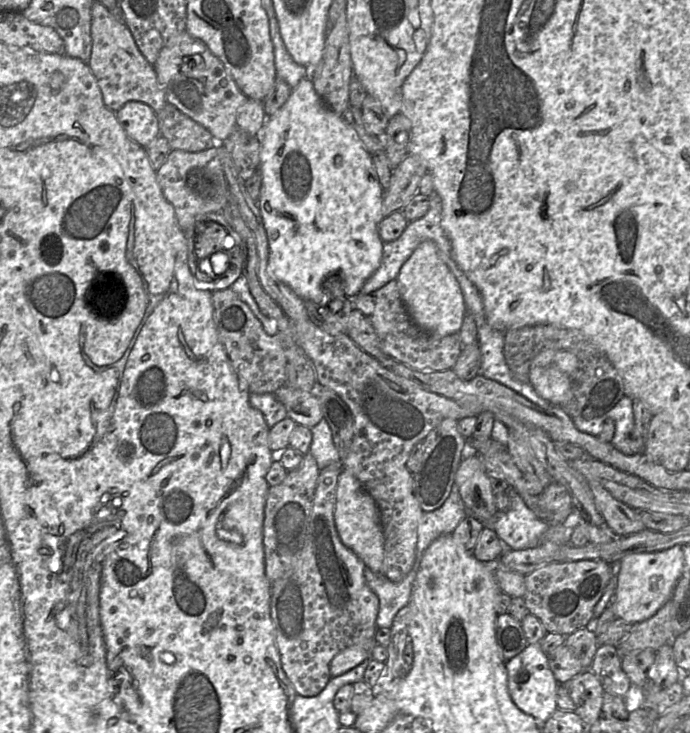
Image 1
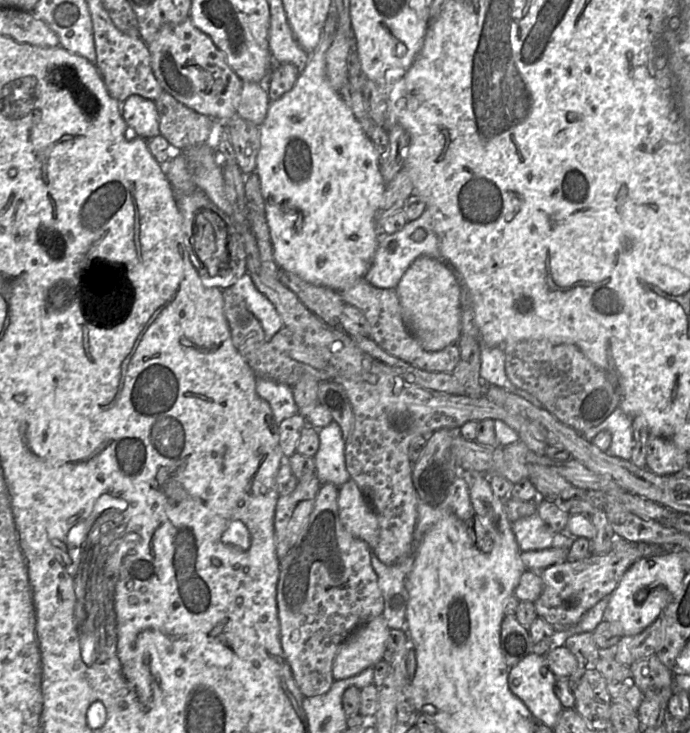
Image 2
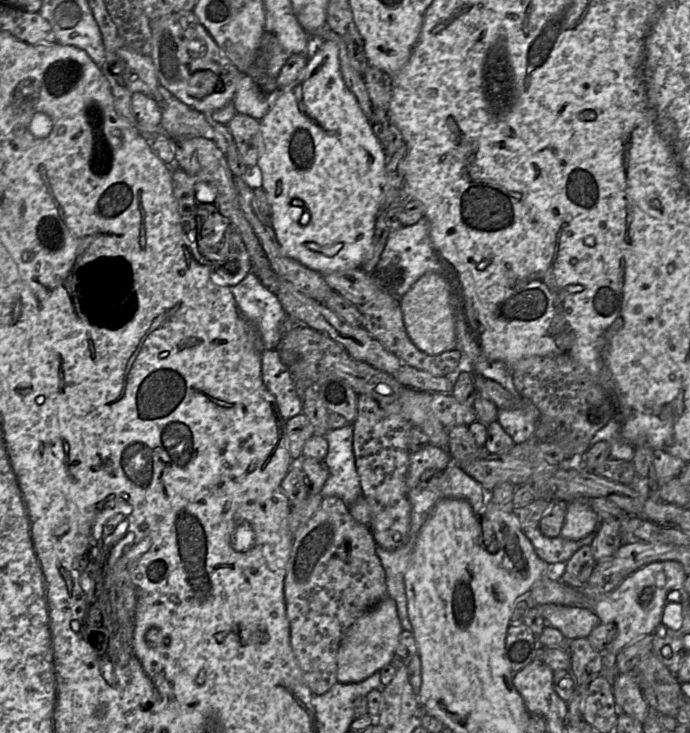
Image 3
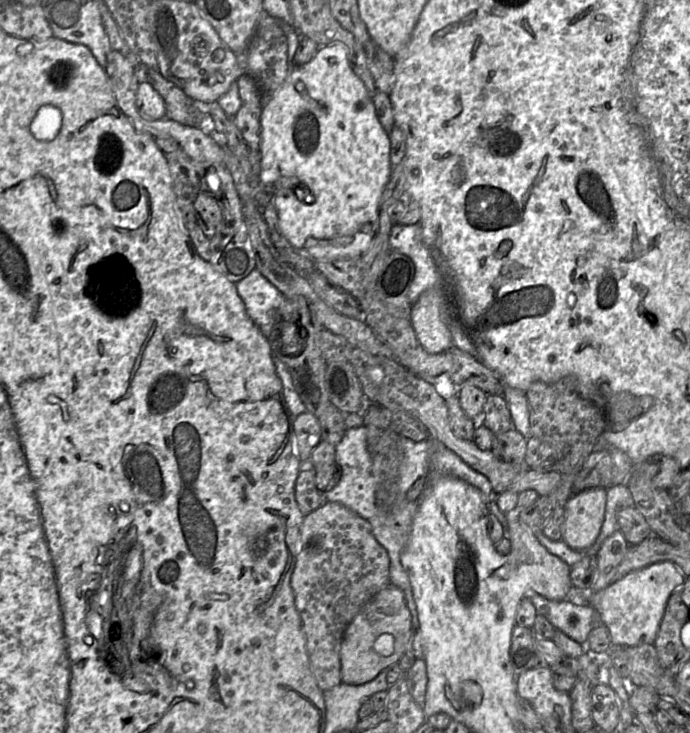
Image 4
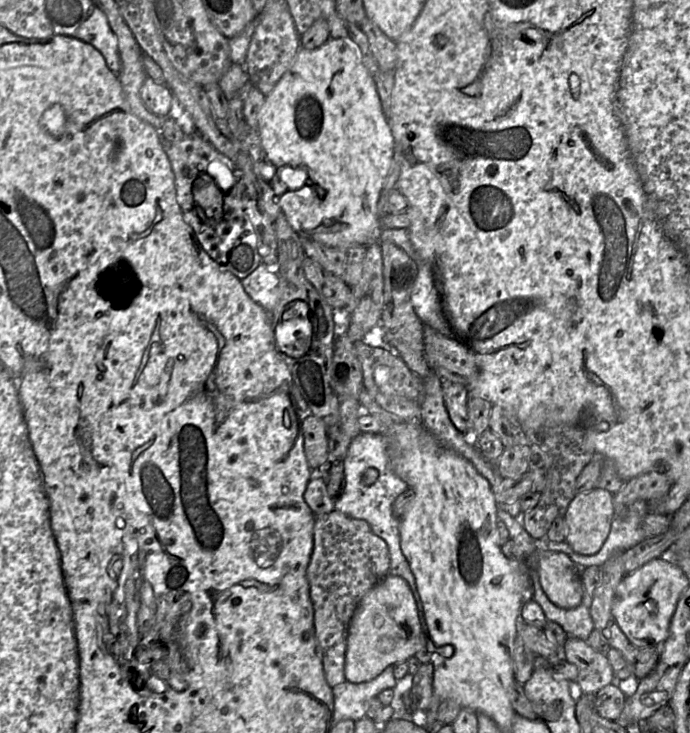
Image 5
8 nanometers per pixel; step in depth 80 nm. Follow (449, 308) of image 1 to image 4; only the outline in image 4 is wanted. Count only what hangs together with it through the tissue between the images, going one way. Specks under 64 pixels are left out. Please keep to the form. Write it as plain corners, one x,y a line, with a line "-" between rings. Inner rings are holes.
442,288
428,289
411,307
411,324
419,343
429,354
450,352
453,347
442,293

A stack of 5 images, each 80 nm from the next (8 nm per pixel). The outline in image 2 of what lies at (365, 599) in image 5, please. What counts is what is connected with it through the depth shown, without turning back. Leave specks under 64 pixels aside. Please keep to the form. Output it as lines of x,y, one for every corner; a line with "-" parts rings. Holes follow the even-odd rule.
383,615
357,628
340,646
333,662
333,678
353,677
383,659
390,628

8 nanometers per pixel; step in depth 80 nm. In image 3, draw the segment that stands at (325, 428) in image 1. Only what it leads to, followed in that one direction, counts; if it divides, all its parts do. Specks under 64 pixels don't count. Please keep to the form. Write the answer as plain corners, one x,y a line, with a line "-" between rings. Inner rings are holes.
353,425
332,429
324,436
328,443
324,463
329,476
321,496
335,496
351,505
363,496
353,452

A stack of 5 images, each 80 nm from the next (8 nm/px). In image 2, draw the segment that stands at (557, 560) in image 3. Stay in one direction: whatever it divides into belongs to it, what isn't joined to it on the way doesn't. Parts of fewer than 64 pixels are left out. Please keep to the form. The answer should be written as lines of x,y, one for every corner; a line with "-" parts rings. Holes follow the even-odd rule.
535,513
511,523
512,531
521,551
542,550
551,547
570,549
574,538
565,533
552,531

